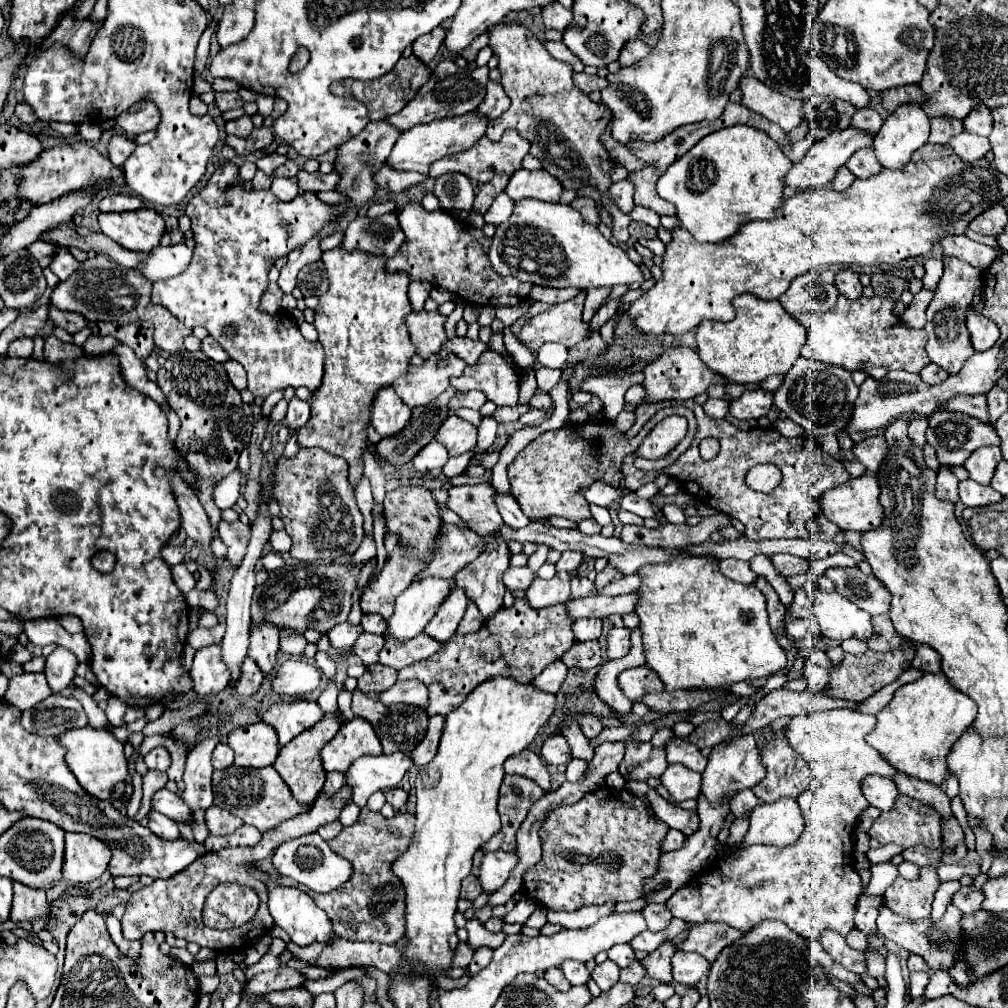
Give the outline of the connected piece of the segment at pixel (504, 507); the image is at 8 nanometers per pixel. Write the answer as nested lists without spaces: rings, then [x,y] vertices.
[[[496,492],[496,504],[498,504],[498,512],[502,516],[502,520],[512,528],[512,530],[518,530],[518,528],[524,528],[526,524],[530,524],[528,516],[520,510],[518,502],[512,498],[512,496],[502,496]]]

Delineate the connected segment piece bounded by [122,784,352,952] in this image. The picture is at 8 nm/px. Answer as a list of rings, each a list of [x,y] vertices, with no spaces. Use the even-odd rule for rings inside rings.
[[[344,784],[338,792],[324,796],[320,794],[314,804],[310,806],[308,812],[302,812],[298,816],[294,816],[292,820],[286,820],[282,824],[278,824],[276,828],[268,830],[262,834],[260,842],[256,846],[238,846],[238,848],[222,848],[218,852],[208,852],[206,856],[196,858],[188,868],[174,874],[172,878],[164,880],[158,878],[154,880],[154,884],[150,886],[142,886],[140,890],[136,890],[130,900],[126,902],[126,914],[122,918],[122,932],[128,940],[140,940],[142,934],[146,932],[172,932],[176,938],[184,938],[186,942],[196,942],[200,946],[212,948],[216,952],[234,948],[234,946],[242,946],[248,938],[254,938],[258,934],[268,934],[274,926],[272,916],[266,910],[266,902],[268,902],[268,886],[260,880],[256,880],[250,874],[250,866],[260,864],[266,856],[270,856],[282,842],[290,840],[290,838],[300,838],[304,834],[312,834],[316,832],[320,826],[330,824],[334,820],[338,820],[340,810],[352,802],[352,790],[348,784]],[[220,882],[238,882],[238,884],[246,884],[252,886],[258,896],[260,896],[260,910],[256,912],[254,920],[250,920],[244,928],[234,928],[234,930],[210,930],[202,924],[202,904],[206,900],[206,896],[212,892],[212,888],[220,884]]]

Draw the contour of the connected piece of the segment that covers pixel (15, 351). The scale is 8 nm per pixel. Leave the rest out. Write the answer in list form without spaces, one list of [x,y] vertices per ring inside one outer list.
[[[18,338],[8,346],[8,356],[18,356],[18,358],[30,358],[32,356],[34,342],[32,338]]]

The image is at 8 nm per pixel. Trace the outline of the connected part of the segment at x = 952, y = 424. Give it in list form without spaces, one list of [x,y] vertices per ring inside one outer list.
[[[934,412],[930,416],[930,424],[926,430],[926,440],[928,444],[936,450],[938,462],[940,464],[948,464],[948,466],[962,466],[966,462],[966,458],[982,446],[990,446],[990,444],[1000,444],[996,430],[990,424],[984,424],[980,420],[974,418],[966,418],[962,414],[952,414],[952,412]]]

